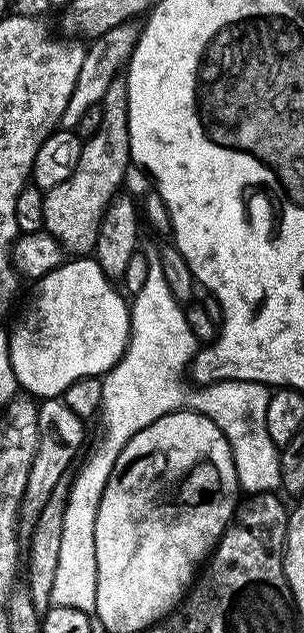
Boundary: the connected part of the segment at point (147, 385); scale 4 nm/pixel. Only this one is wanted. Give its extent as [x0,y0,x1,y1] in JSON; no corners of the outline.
[53,246,281,616]

